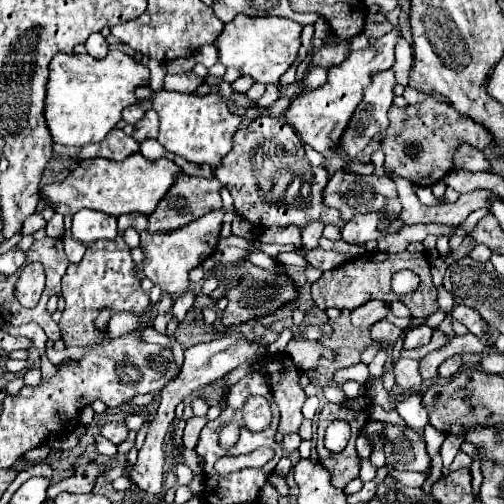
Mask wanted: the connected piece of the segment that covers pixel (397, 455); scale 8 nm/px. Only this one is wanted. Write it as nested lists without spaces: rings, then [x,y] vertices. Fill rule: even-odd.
[[[387,424],[385,454],[387,462],[397,470],[411,470],[411,472],[429,470],[429,456],[425,450],[423,434],[411,428],[399,428]]]

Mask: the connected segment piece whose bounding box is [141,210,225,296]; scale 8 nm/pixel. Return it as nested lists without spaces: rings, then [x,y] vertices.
[[[215,210],[173,232],[141,232],[141,250],[145,252],[143,274],[171,296],[181,296],[183,292],[187,292],[191,284],[189,272],[197,268],[205,258],[209,258],[217,248],[223,214],[223,210]]]

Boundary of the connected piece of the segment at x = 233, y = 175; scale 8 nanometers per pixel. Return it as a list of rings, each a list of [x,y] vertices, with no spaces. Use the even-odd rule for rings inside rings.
[[[261,116],[249,128],[239,130],[233,138],[231,152],[223,158],[223,166],[219,166],[219,170],[215,170],[215,178],[221,180],[221,184],[229,186],[237,214],[255,226],[263,226],[263,228],[281,226],[283,228],[289,224],[297,224],[299,228],[303,228],[311,220],[323,220],[325,224],[335,224],[339,228],[345,224],[339,218],[339,210],[323,206],[323,188],[327,186],[331,174],[323,168],[311,166],[311,162],[305,156],[305,150],[303,150],[299,136],[285,122],[285,118]]]

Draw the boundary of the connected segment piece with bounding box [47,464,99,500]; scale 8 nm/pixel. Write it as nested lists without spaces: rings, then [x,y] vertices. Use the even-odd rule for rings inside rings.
[[[81,464],[77,466],[77,472],[71,476],[71,478],[65,478],[53,486],[49,486],[47,490],[47,496],[53,500],[57,494],[61,494],[63,490],[67,492],[91,492],[93,486],[95,486],[95,480],[99,476],[99,468],[95,464]]]

